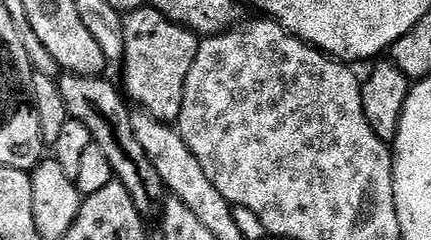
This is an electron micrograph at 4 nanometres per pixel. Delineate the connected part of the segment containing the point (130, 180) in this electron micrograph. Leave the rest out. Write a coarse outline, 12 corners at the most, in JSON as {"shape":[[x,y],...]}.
{"shape":[[57,78],[69,120],[88,127],[143,219],[168,190],[136,141],[123,90]]}

